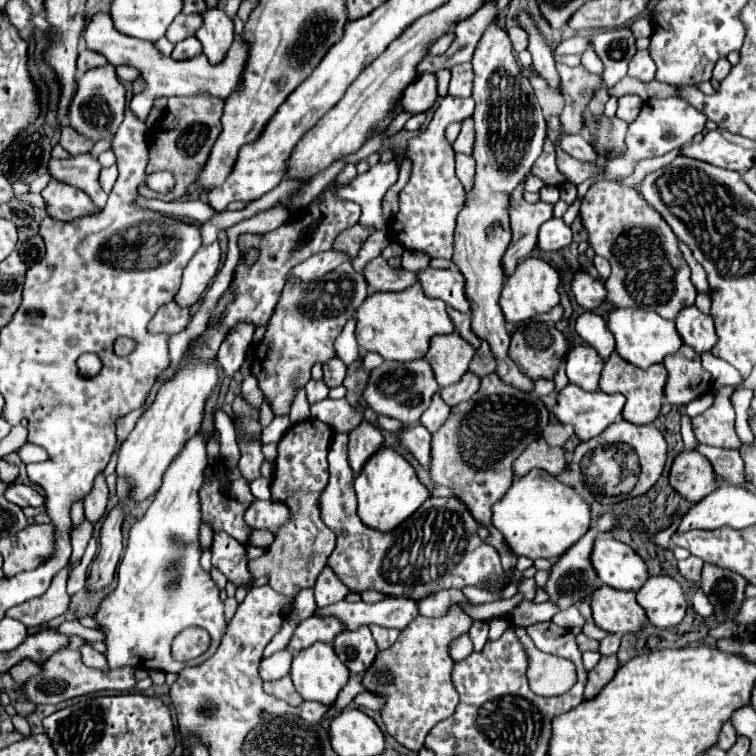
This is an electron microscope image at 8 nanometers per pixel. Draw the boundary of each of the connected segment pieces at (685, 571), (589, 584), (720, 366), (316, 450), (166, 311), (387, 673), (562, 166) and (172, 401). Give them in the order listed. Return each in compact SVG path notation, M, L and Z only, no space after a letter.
M690 556L690 558L682 560L682 562L678 562L680 574L688 582L696 582L696 584L700 584L700 570L702 570L702 566L704 566L704 562L700 558L696 558L696 556Z
M612 512L600 516L598 522L596 522L596 526L594 526L590 532L586 532L586 536L582 536L582 540L578 540L578 544L574 544L566 554L562 554L560 560L556 562L556 566L552 568L550 580L548 580L548 584L546 584L546 592L548 592L550 600L556 602L562 610L566 610L568 606L576 606L580 600L590 600L592 588L594 588L594 582L596 582L596 572L594 572L594 568L590 566L592 542L594 542L594 538L596 538L600 532L604 532L604 534L610 532L610 530L614 528L616 520L618 520L618 516L612 514Z
M702 354L702 366L712 374L712 386L714 388L722 388L722 386L740 386L742 384L742 376L728 366L728 362L720 360L720 358L712 358L712 354Z
M308 418L290 426L278 442L276 472L272 480L272 500L290 508L290 524L278 532L270 552L256 559L248 560L248 570L254 578L268 576L270 586L282 596L298 596L302 588L312 588L314 580L326 566L326 558L334 550L336 536L320 518L320 496L328 484L328 446L332 440L332 428L320 420Z
M172 300L164 304L162 308L158 308L158 312L154 314L154 318L148 324L148 330L152 334L168 334L168 336L178 334L188 326L190 312L192 308L178 308L178 302Z
M456 606L442 618L418 616L388 650L378 652L372 668L364 674L364 688L386 698L382 720L388 734L412 752L420 752L434 724L450 718L458 706L458 694L450 680L454 662L448 656L448 642L468 632L470 626L472 620Z
M556 148L556 160L558 160L558 170L562 170L562 174L566 176L566 182L570 184L580 184L586 178L598 176L602 172L602 166L574 160L566 152L562 152L562 148Z
M198 362L188 364L182 372L176 374L176 378L170 384L164 384L160 388L154 404L138 420L138 424L124 440L118 452L116 476L128 480L130 484L128 496L132 502L140 504L158 490L158 484L162 484L162 472L166 472L170 460L174 460L174 456L182 452L182 444L186 444L186 440L190 440L190 436L194 436L194 432L200 430L204 402L206 396L216 386L216 382L218 382L216 362L212 362L210 366Z

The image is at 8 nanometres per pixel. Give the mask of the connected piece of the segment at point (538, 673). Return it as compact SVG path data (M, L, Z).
M512 626L525 652L529 665L526 672L529 687L538 696L560 696L574 686L574 664L554 654L544 654L534 646L524 626Z

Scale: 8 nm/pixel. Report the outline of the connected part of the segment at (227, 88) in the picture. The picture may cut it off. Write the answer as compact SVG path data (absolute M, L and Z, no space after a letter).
M110 14L92 16L92 20L86 26L84 40L86 40L86 46L90 50L102 52L110 64L114 64L114 66L128 64L128 66L134 66L142 72L144 88L142 88L142 92L134 94L132 100L130 100L130 108L140 120L146 120L146 116L150 112L150 104L154 102L154 96L172 98L172 96L192 96L192 94L200 94L200 92L210 92L212 96L220 96L220 98L230 96L234 92L234 88L238 86L238 82L240 82L238 76L240 76L240 72L244 68L244 60L246 60L246 42L242 40L242 36L236 36L226 60L218 66L210 66L204 54L196 56L192 60L176 62L172 58L162 56L154 42L132 38L132 36L126 36L126 34L118 32L114 28L112 20L110 20Z

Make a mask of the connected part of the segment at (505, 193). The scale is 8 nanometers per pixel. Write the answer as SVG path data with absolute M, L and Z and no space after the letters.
M492 22L480 38L472 56L472 66L472 98L476 102L472 116L476 124L472 158L476 160L476 174L474 186L466 192L466 204L456 220L452 262L466 280L464 290L472 308L472 332L488 342L490 352L496 358L498 378L522 392L532 392L534 382L522 376L508 358L510 332L498 306L498 296L506 280L506 274L502 272L502 252L506 252L506 244L510 242L510 192L524 182L534 160L540 156L546 140L546 120L528 78L522 76L514 58L506 30L498 28L496 22Z

